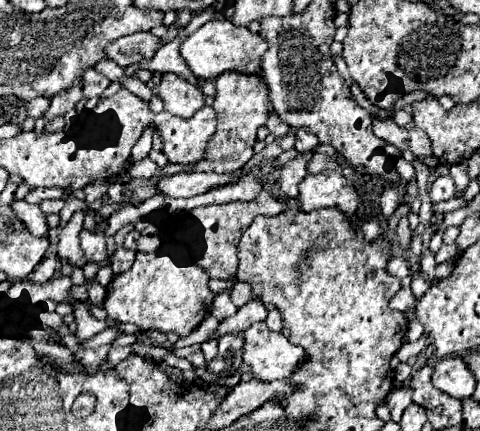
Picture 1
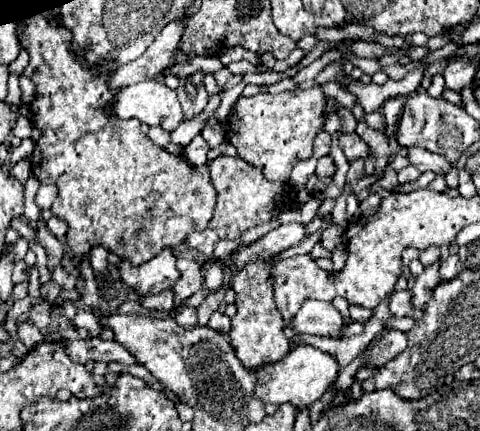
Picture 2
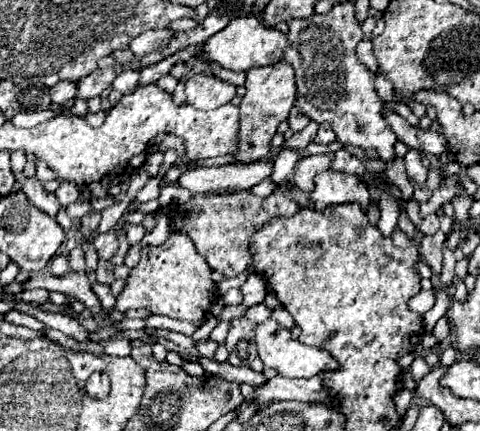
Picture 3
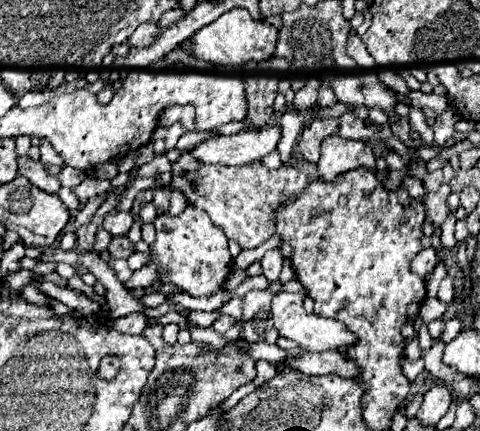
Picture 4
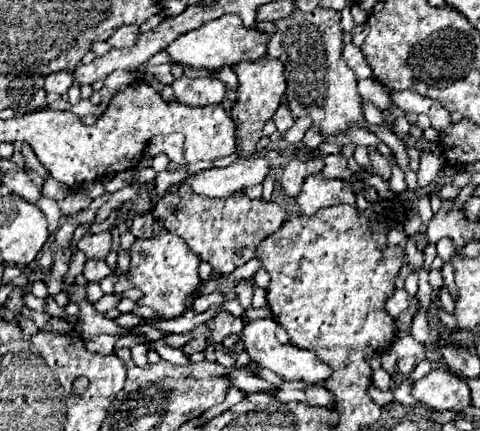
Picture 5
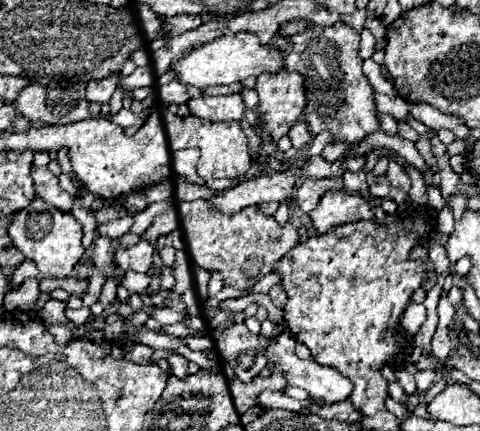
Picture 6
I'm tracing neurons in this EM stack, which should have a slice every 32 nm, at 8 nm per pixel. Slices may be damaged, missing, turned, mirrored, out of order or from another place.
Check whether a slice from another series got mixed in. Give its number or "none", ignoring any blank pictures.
none

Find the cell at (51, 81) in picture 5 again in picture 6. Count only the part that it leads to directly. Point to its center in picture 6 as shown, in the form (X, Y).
(102, 92)

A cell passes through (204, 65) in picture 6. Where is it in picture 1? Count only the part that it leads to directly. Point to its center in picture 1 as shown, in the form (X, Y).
(219, 47)

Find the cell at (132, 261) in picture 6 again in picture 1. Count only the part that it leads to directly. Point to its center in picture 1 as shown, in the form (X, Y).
(93, 243)

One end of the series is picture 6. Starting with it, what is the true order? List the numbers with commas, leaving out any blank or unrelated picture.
6, 5, 4, 3, 2, 1

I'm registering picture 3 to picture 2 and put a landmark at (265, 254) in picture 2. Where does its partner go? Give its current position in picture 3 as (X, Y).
(224, 168)

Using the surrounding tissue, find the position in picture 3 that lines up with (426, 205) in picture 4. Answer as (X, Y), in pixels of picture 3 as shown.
(422, 249)

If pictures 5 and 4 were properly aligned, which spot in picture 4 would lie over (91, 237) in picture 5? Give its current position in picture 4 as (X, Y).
(112, 219)

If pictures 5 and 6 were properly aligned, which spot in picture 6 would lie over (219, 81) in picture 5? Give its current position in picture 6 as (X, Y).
(235, 97)

